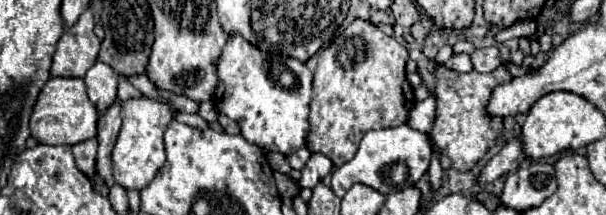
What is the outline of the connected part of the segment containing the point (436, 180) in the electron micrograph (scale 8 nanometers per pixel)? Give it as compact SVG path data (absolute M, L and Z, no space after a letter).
M431 139L430 142L433 148L433 154L431 157L431 164L428 170L428 175L429 175L430 188L433 192L436 192L441 187L443 169L440 165L438 155L435 151L436 147L433 146L434 143Z

